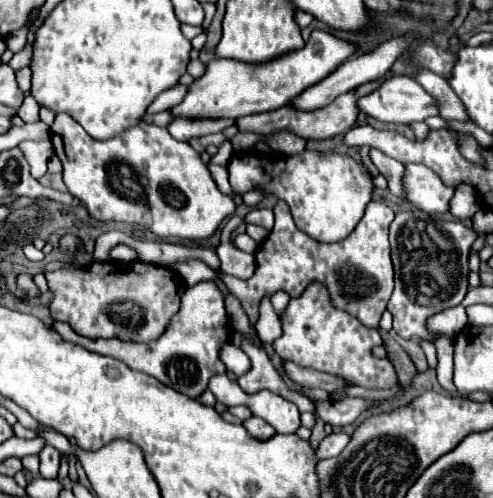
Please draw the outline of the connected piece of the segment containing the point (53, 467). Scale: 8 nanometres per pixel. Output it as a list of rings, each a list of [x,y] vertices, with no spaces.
[[[45,445],[41,449],[39,457],[41,457],[41,469],[39,469],[41,477],[57,479],[57,475],[59,475],[59,459],[61,459],[59,451],[55,447],[51,447],[51,445]]]

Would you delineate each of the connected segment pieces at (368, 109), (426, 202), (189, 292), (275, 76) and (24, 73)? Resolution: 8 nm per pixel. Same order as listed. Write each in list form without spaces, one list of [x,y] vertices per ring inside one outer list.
[[[391,77],[379,85],[371,95],[365,95],[359,99],[359,109],[367,113],[373,119],[385,121],[385,123],[413,123],[413,121],[425,121],[427,117],[439,115],[439,105],[435,105],[435,99],[423,91],[423,87],[411,79],[411,77]]]
[[[407,163],[403,173],[403,193],[405,199],[427,213],[447,213],[453,189],[443,185],[437,173],[419,165]]]
[[[201,281],[193,287],[187,287],[181,297],[181,309],[169,321],[165,333],[157,341],[149,343],[135,343],[135,341],[119,341],[119,339],[87,339],[75,333],[67,323],[57,321],[53,325],[57,333],[75,345],[81,345],[89,351],[97,351],[101,355],[111,355],[131,369],[147,373],[159,379],[163,385],[187,395],[199,397],[213,375],[225,373],[225,365],[219,359],[221,341],[229,339],[229,319],[223,305],[223,293],[215,281]]]
[[[315,29],[303,49],[297,49],[295,53],[287,53],[287,57],[279,57],[275,61],[265,61],[263,65],[245,65],[243,61],[213,59],[207,65],[207,73],[201,79],[193,81],[183,103],[173,107],[171,111],[177,117],[183,115],[191,119],[193,117],[239,119],[243,115],[279,109],[289,105],[309,85],[315,85],[327,75],[331,75],[341,63],[345,63],[355,53],[357,53],[355,45],[337,39],[327,31]]]
[[[23,67],[17,71],[17,83],[23,93],[27,93],[31,89],[31,69],[29,67]]]

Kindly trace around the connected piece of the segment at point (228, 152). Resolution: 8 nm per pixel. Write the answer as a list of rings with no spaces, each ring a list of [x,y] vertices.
[[[225,141],[218,147],[218,152],[211,157],[210,162],[220,166],[227,166],[234,154],[233,147],[229,141]]]

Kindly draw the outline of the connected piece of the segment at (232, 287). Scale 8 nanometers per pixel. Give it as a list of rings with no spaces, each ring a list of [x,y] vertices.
[[[277,201],[273,213],[275,213],[275,227],[269,233],[269,237],[261,243],[255,255],[257,259],[255,275],[247,281],[221,275],[221,281],[227,285],[227,289],[241,299],[251,323],[255,325],[259,317],[257,307],[263,295],[273,295],[275,291],[283,289],[291,297],[299,297],[309,283],[317,281],[327,287],[331,303],[337,309],[343,309],[365,327],[377,329],[379,319],[393,293],[393,263],[387,237],[389,225],[395,217],[393,209],[387,203],[371,201],[357,229],[347,239],[337,243],[319,243],[301,229],[297,229],[289,205],[285,201]]]

